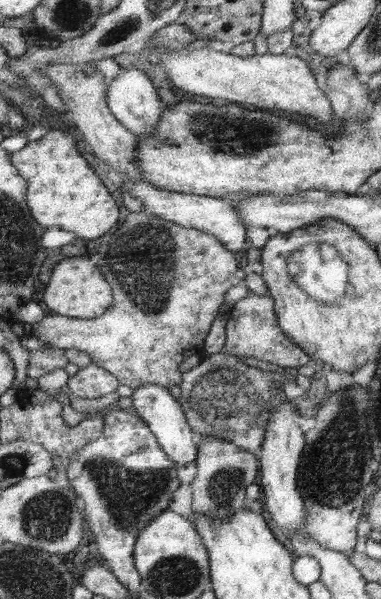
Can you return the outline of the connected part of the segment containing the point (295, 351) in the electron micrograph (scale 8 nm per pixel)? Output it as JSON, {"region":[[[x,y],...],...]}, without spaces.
{"region":[[[253,295],[237,301],[229,309],[229,319],[225,327],[226,340],[224,351],[231,355],[243,358],[256,358],[257,360],[274,364],[280,368],[303,368],[312,361],[303,348],[295,344],[279,326],[276,312],[276,302],[272,296]]]}

